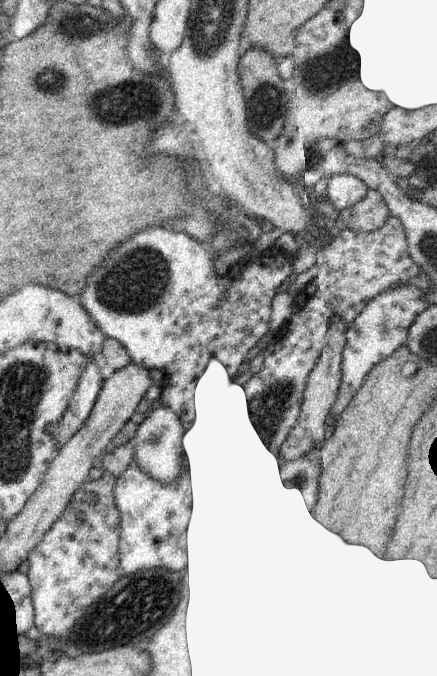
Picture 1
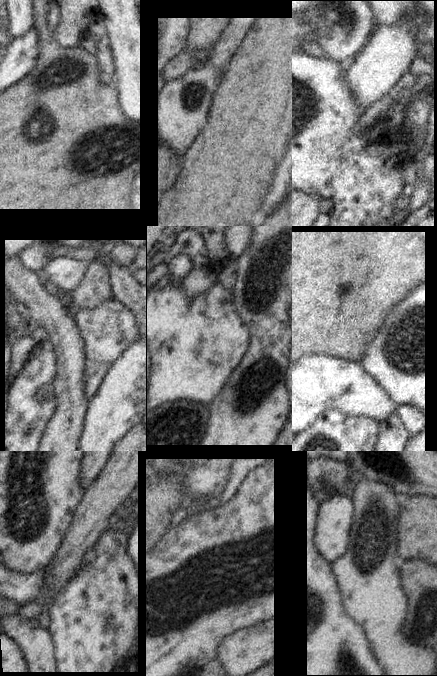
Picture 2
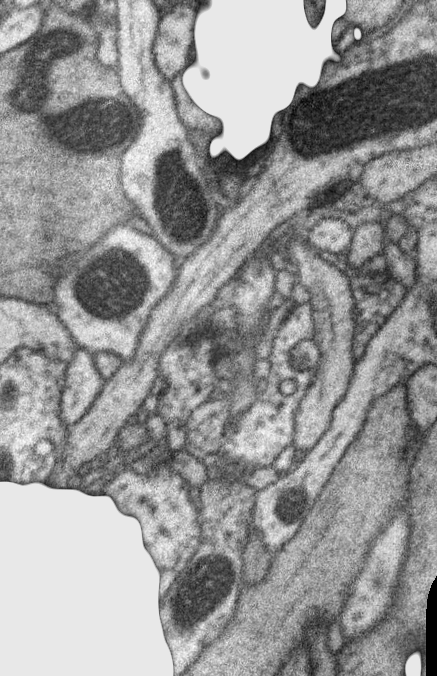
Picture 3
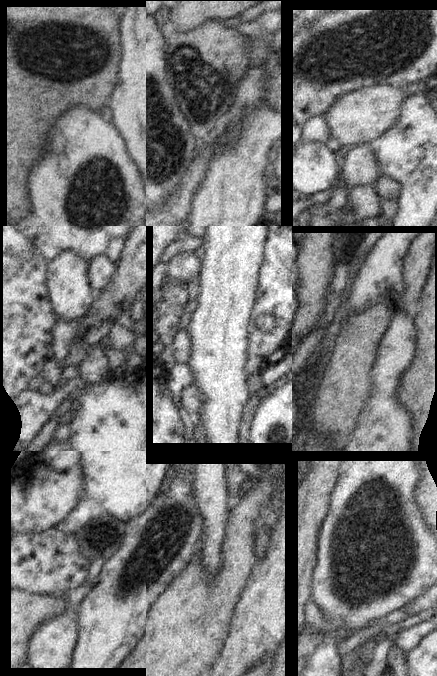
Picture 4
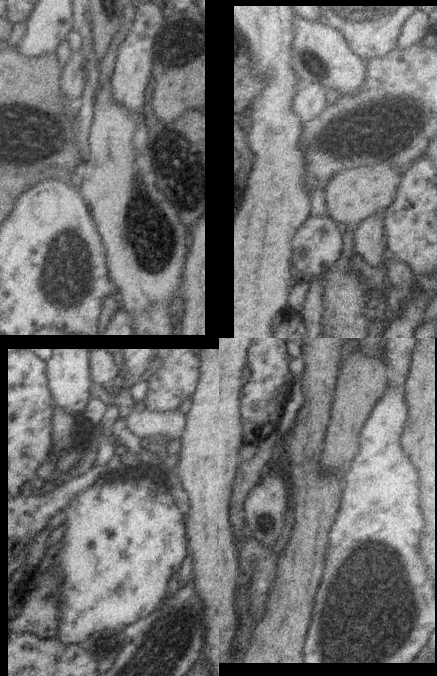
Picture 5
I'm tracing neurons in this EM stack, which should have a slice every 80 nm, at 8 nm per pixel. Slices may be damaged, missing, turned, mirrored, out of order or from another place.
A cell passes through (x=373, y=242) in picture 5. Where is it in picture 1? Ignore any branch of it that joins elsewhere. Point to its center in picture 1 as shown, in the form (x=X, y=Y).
(x=370, y=215)

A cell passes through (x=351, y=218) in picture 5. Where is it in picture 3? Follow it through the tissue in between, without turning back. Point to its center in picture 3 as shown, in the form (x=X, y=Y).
(x=389, y=178)

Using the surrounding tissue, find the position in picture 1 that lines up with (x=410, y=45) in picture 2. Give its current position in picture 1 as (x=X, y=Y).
(x=256, y=217)

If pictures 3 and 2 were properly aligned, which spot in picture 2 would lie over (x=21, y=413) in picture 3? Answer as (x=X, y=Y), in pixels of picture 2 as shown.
(x=46, y=459)

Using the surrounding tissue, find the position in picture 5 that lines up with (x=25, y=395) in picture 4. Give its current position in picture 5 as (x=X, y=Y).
(x=27, y=498)

